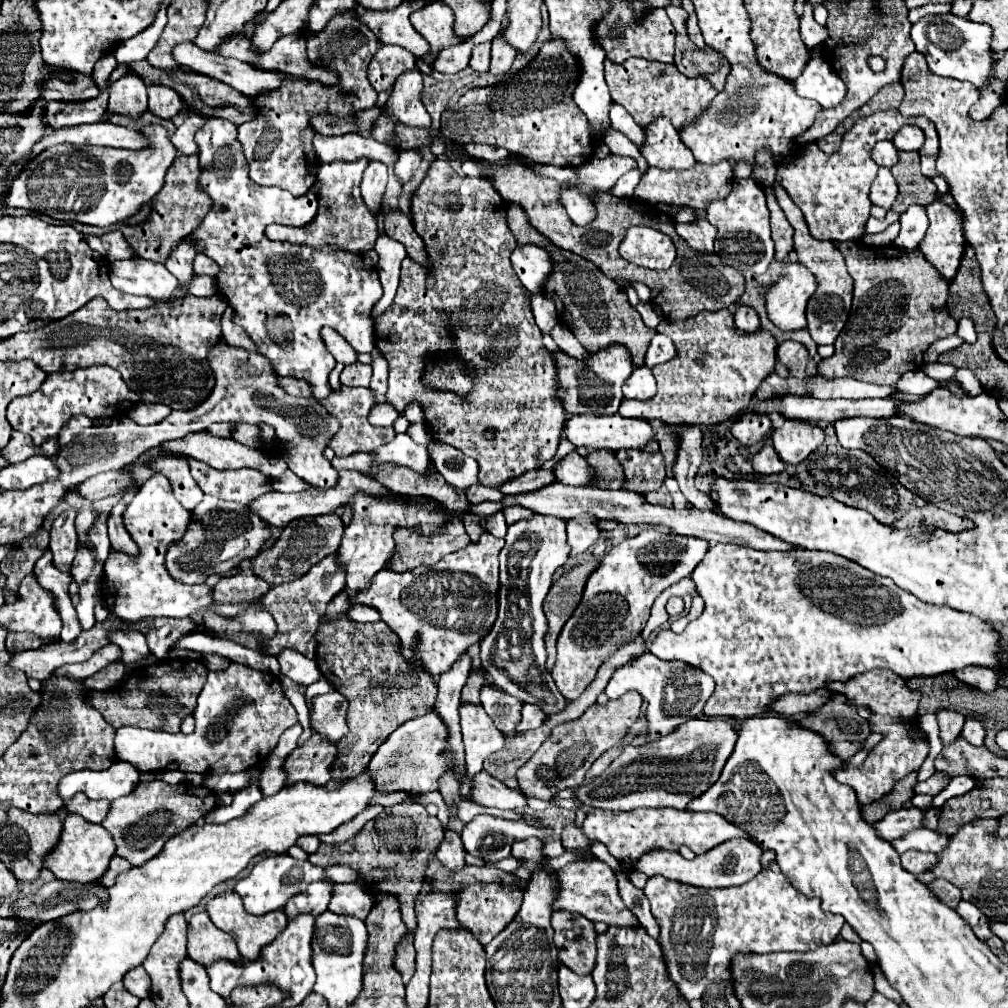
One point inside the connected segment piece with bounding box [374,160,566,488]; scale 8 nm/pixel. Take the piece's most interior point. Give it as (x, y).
(468, 299)

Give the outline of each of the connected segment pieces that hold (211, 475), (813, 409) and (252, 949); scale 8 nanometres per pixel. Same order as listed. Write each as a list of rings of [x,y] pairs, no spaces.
[[[192,458],[190,470],[204,494],[210,494],[222,500],[248,504],[260,494],[266,494],[273,489],[271,480],[252,468],[220,471]]]
[[[784,396],[780,400],[764,400],[764,402],[754,402],[750,410],[764,412],[764,414],[782,414],[786,418],[802,418],[802,420],[826,420],[826,422],[836,422],[842,418],[854,418],[854,416],[896,416],[900,400],[892,398],[872,398],[872,400],[818,400],[814,396]]]
[[[224,892],[224,894],[216,896],[216,898],[212,898],[206,904],[206,910],[208,910],[208,914],[210,914],[210,918],[212,918],[216,928],[220,928],[222,932],[234,936],[234,940],[238,944],[238,950],[240,950],[242,958],[246,958],[246,960],[258,960],[262,946],[270,944],[286,926],[286,918],[284,918],[282,910],[276,910],[276,912],[266,914],[266,916],[250,916],[244,910],[242,900],[234,892]]]

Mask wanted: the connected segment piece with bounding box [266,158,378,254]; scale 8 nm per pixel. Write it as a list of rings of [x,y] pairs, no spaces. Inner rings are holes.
[[[368,160],[358,162],[338,162],[336,166],[322,164],[318,170],[320,190],[318,190],[318,214],[306,228],[290,228],[290,226],[268,226],[266,236],[270,240],[290,240],[290,242],[304,242],[316,248],[322,246],[336,246],[346,252],[364,254],[374,248],[374,242],[378,238],[378,220],[374,214],[370,214],[368,206],[362,202],[360,196],[360,182],[362,172],[368,166]]]

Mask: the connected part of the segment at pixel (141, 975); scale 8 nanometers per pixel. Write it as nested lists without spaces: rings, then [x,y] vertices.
[[[142,966],[126,972],[126,978],[124,978],[122,982],[124,982],[126,990],[128,990],[130,994],[134,994],[134,996],[144,998],[144,996],[150,994],[150,976],[146,974],[146,970],[144,970]]]

